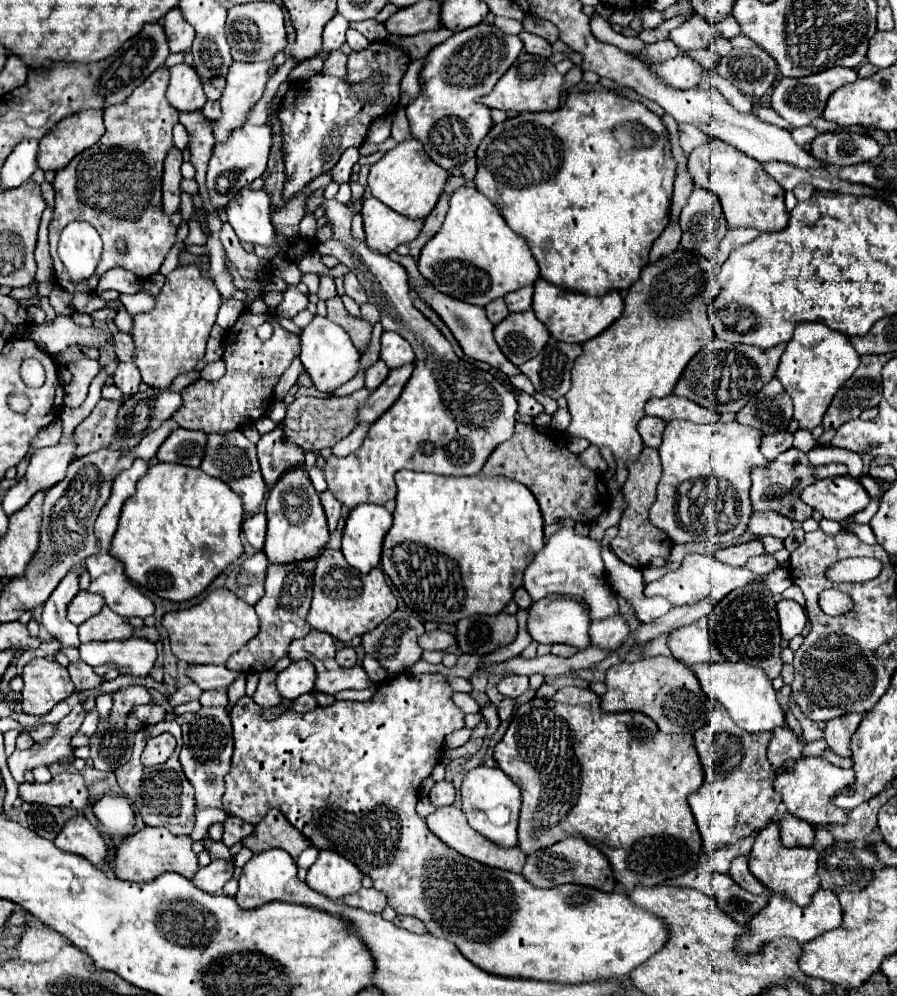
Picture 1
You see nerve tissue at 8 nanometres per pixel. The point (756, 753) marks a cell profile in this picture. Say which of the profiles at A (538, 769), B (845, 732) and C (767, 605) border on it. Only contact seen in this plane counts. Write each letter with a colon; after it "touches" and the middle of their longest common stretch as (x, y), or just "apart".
A: touches (696, 791)
B: apart
C: apart

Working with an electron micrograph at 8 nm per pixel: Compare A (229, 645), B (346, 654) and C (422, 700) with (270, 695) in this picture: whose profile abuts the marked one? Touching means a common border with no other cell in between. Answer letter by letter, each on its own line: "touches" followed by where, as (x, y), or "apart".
A: apart
B: apart
C: touches (257, 703)

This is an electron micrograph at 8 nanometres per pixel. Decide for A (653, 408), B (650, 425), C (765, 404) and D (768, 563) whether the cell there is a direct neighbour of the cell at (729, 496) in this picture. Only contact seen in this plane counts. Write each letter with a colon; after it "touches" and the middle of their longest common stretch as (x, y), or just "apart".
A: touches (693, 421)
B: touches (662, 435)
C: touches (750, 425)
D: apart

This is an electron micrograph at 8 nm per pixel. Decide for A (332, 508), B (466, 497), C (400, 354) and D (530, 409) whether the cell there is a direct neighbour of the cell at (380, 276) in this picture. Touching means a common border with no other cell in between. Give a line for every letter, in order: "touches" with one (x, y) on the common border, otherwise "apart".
A: touches (335, 496)
B: touches (427, 472)
C: touches (405, 339)
D: touches (517, 403)

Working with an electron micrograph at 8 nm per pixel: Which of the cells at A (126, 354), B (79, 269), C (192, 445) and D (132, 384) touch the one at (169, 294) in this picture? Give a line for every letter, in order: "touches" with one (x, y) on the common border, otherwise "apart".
A: touches (134, 345)
B: apart
C: apart
D: touches (139, 371)

